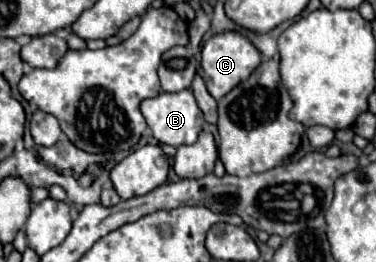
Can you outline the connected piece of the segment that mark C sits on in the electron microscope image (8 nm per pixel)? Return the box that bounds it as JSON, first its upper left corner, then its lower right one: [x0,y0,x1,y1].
[202,33,262,99]

